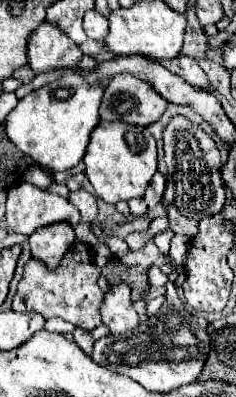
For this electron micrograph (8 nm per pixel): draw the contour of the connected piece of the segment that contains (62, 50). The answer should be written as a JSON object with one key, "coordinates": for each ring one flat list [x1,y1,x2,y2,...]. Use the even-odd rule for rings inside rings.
{"coordinates":[[43,22,29,38,29,66,35,74,49,72,55,68,67,68,77,70,79,60,83,58,83,52,75,42,69,38,63,38,55,30,53,24]]}

